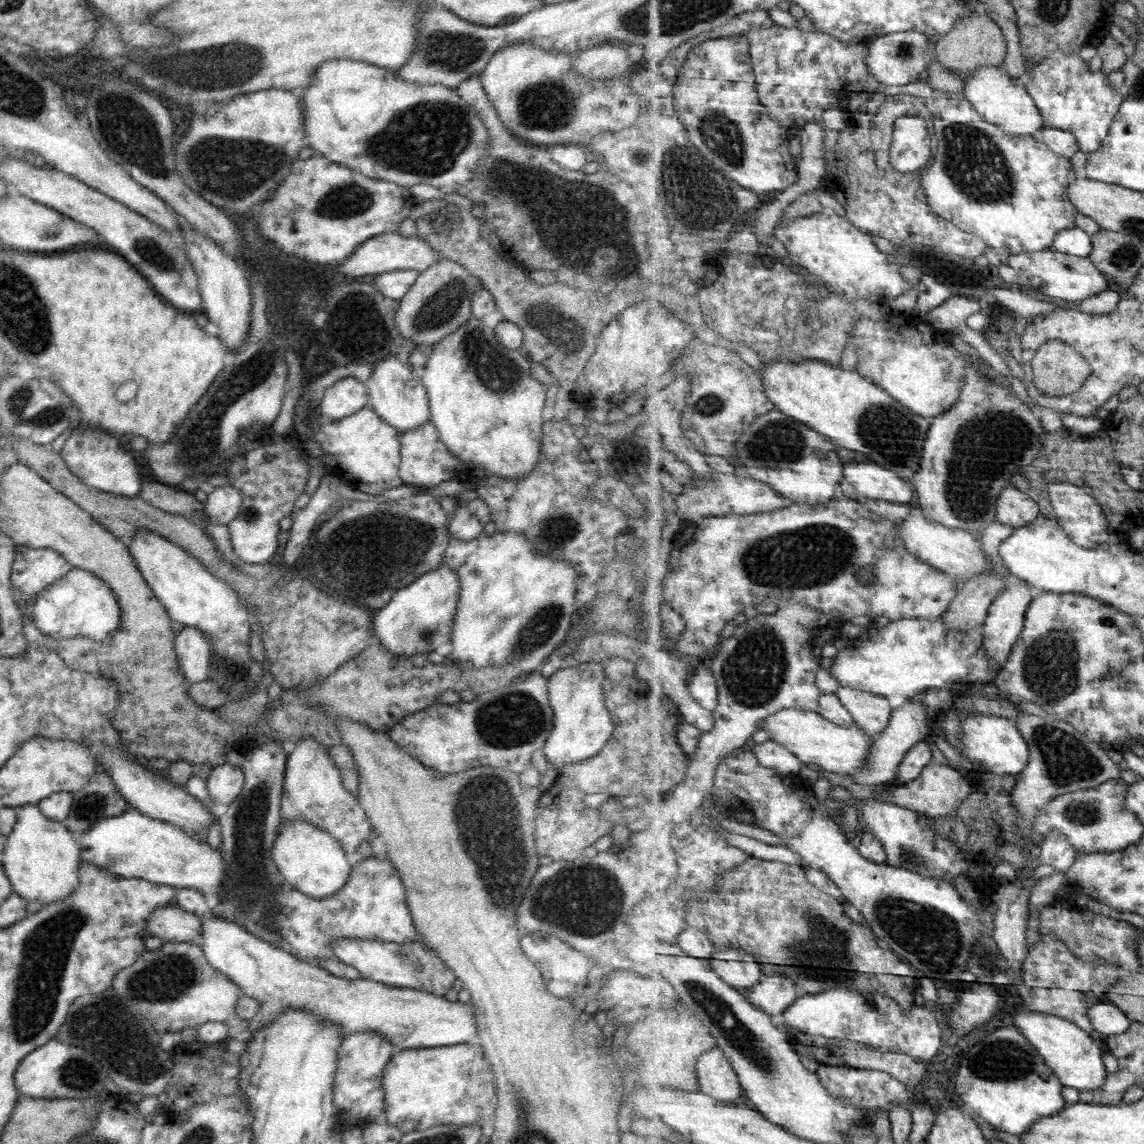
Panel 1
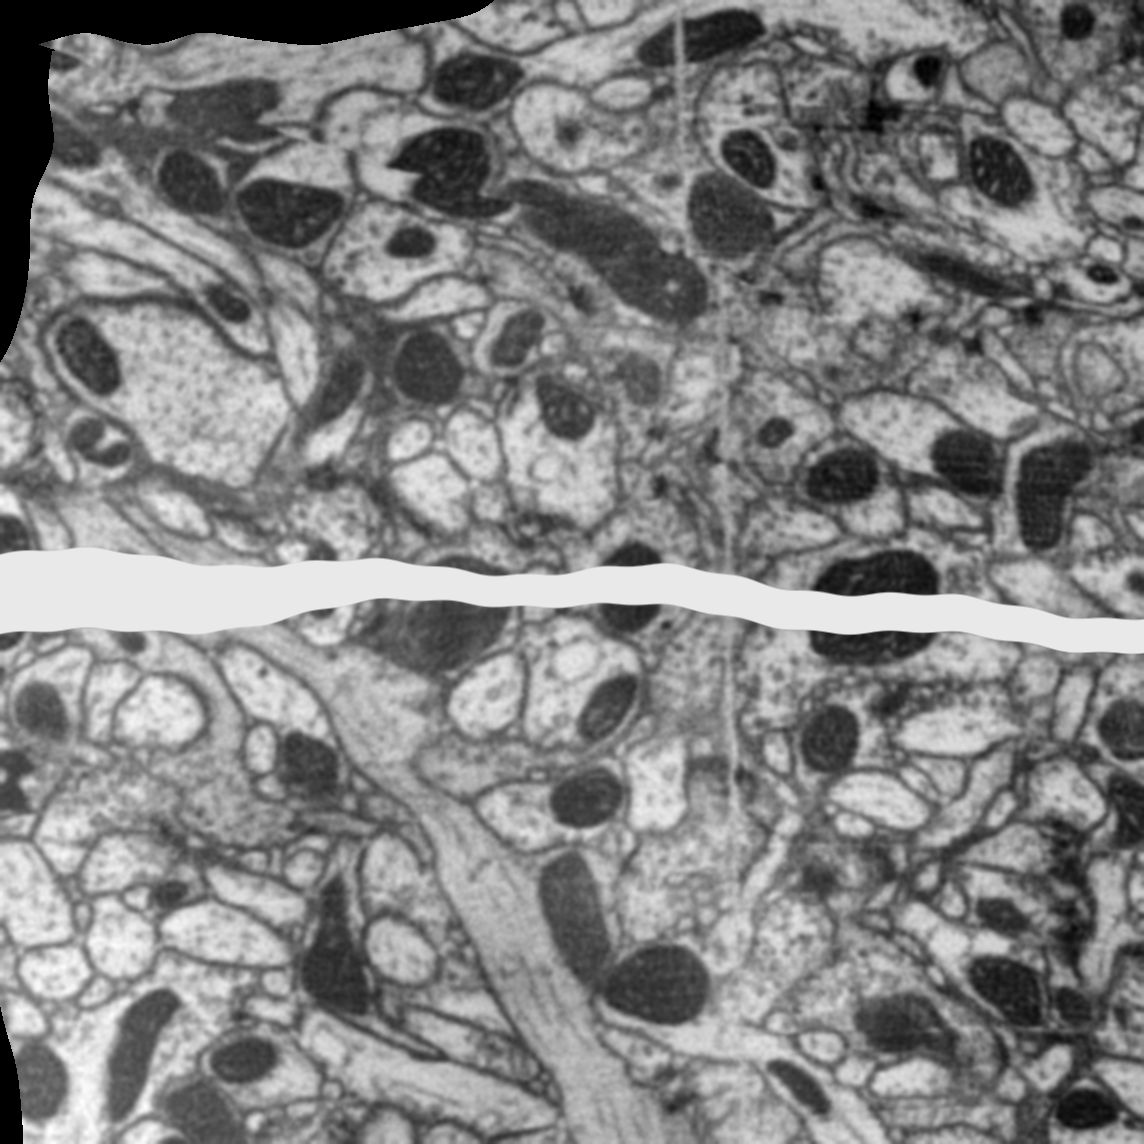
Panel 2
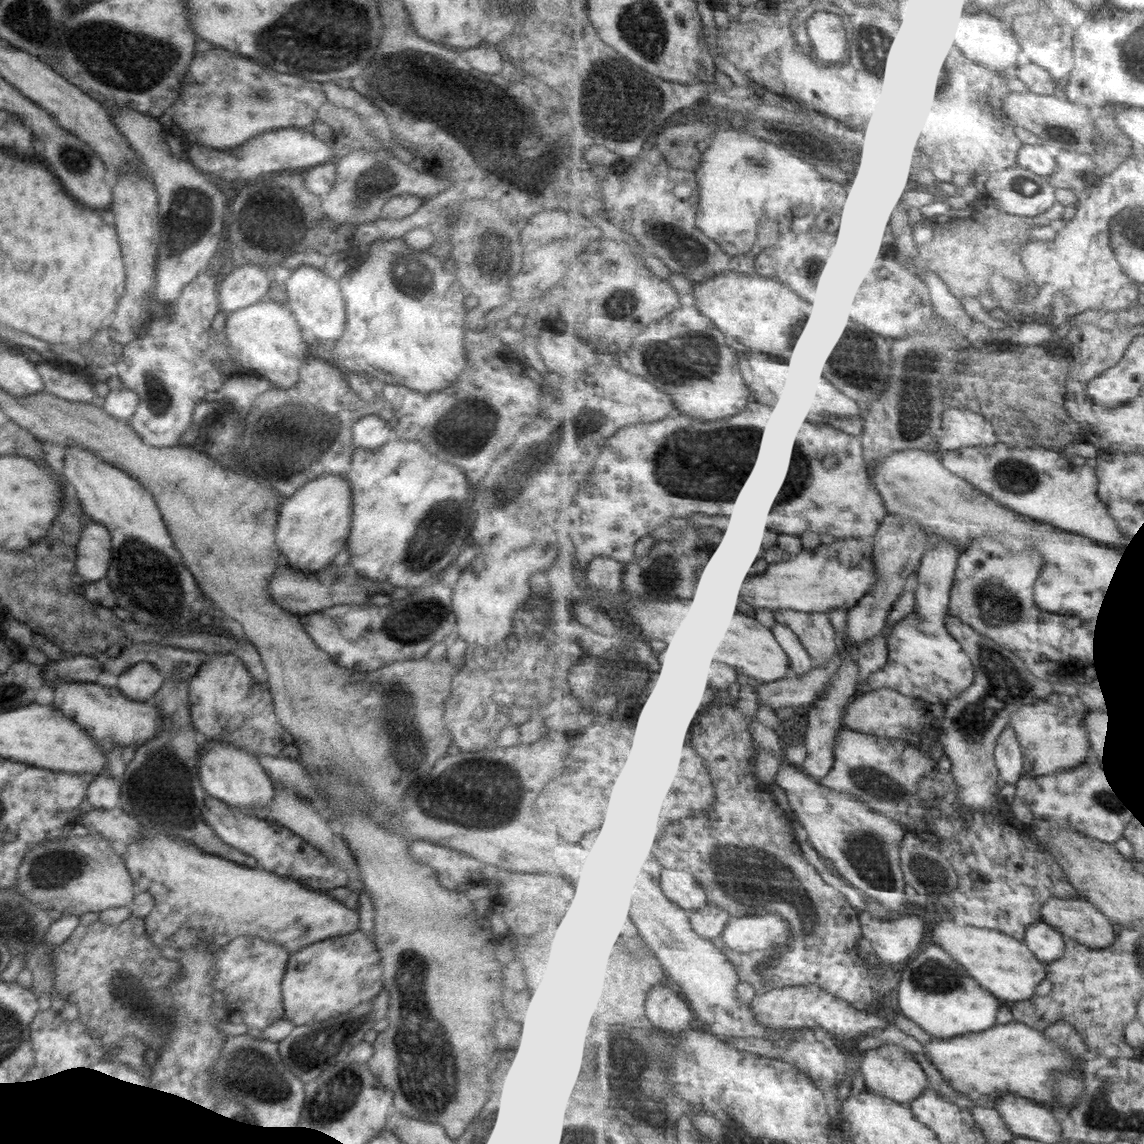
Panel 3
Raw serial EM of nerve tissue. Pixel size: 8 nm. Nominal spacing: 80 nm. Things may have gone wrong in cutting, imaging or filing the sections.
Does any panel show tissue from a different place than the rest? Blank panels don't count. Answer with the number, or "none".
none

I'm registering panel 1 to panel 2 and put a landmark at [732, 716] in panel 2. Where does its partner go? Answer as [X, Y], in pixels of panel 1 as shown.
[656, 645]

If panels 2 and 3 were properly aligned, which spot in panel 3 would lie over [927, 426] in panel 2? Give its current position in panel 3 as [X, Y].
[775, 305]

